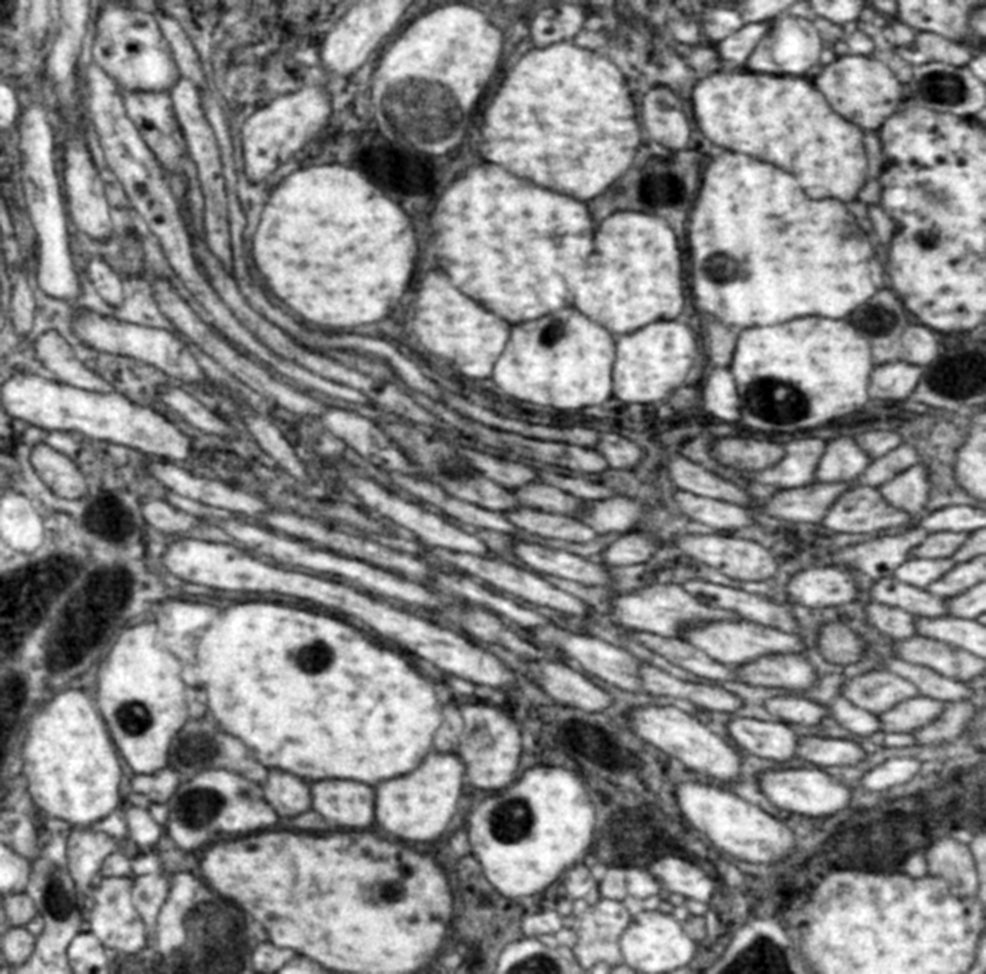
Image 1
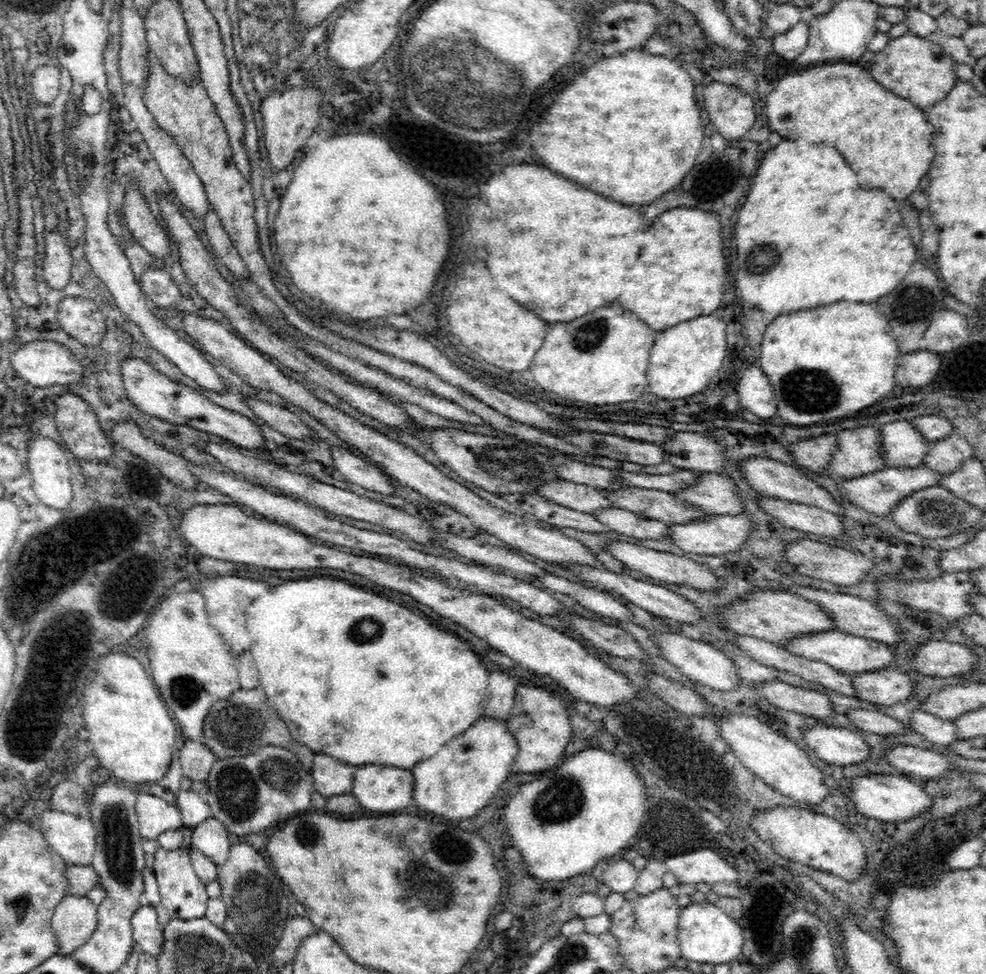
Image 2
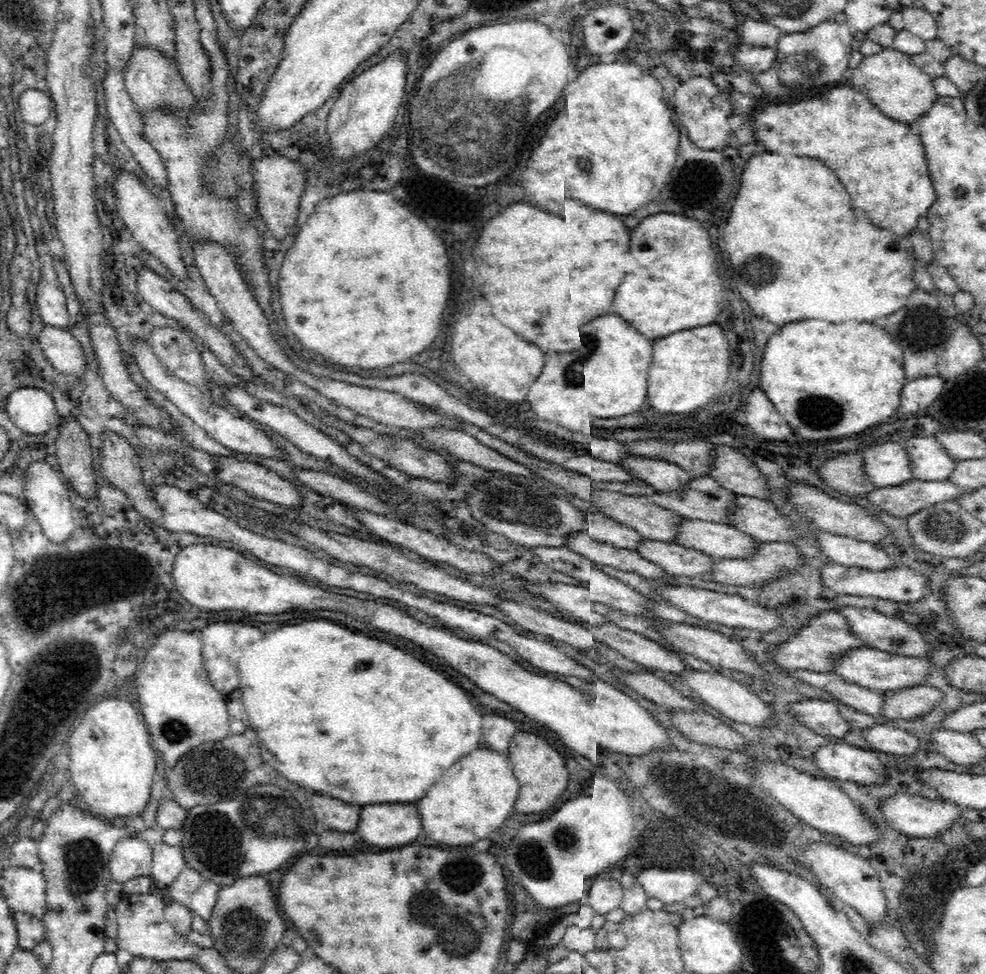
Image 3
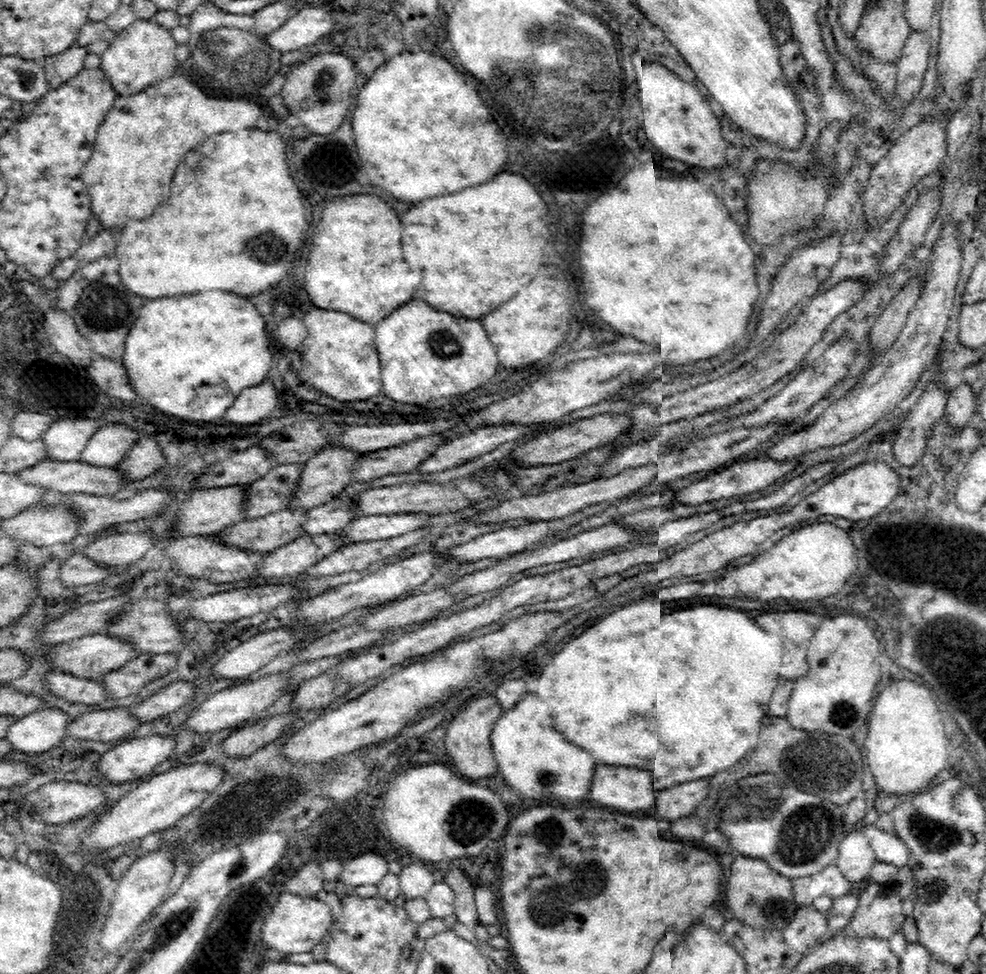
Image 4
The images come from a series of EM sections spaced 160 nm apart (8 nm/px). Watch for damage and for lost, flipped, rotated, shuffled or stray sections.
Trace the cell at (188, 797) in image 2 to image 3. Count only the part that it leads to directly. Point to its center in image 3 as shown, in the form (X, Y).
(168, 862)

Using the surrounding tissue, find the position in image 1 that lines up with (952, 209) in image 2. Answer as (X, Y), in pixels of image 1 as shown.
(907, 223)

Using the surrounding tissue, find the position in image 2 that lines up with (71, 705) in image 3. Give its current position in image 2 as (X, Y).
(83, 656)

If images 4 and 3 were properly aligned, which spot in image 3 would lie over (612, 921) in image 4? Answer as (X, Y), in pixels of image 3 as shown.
(405, 955)

